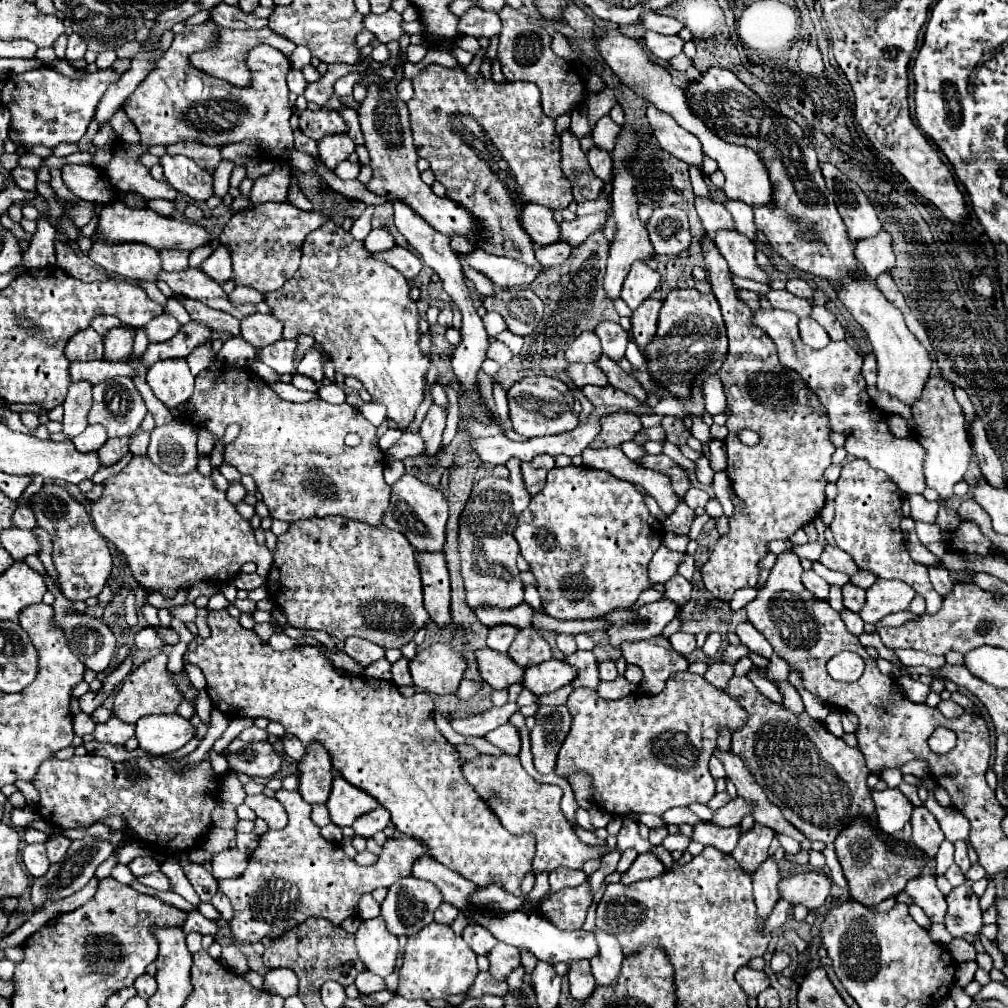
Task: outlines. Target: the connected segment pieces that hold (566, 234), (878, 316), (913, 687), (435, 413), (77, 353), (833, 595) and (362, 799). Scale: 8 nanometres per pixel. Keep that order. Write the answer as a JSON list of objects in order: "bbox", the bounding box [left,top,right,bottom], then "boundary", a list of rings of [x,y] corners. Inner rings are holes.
[{"bbox":[560,213,606,247],"boundary":[[[596,213],[596,215],[586,215],[586,217],[576,217],[574,221],[562,221],[560,223],[560,233],[562,241],[568,241],[572,247],[584,243],[590,233],[598,231],[606,223],[606,213]]]},{"bbox":[834,273,932,405],"boundary":[[[866,273],[850,275],[846,283],[834,285],[834,289],[838,299],[862,325],[862,329],[868,333],[868,339],[872,341],[878,359],[878,389],[898,397],[906,405],[912,405],[922,395],[924,383],[930,377],[932,361],[924,345],[908,331],[902,311],[882,295],[876,281],[872,281]]]},{"bbox":[898,677,930,703],"boundary":[[[900,677],[898,685],[900,685],[900,689],[902,689],[906,699],[910,699],[914,703],[926,703],[926,697],[930,693],[928,685],[924,685],[920,681],[914,681],[912,677]]]},{"bbox":[420,405,446,459],"boundary":[[[432,405],[420,427],[420,437],[426,441],[426,453],[424,453],[426,457],[434,459],[442,451],[440,441],[444,427],[446,427],[446,409],[440,405]]]},{"bbox":[66,327,102,363],"boundary":[[[92,327],[82,329],[82,333],[74,333],[74,337],[70,337],[70,341],[66,343],[66,359],[70,363],[96,361],[98,357],[102,357],[102,353],[102,335],[96,333]]]},{"bbox":[826,585,844,613],"boundary":[[[830,585],[830,595],[826,599],[830,603],[830,607],[838,613],[844,611],[844,603],[842,603],[842,587],[836,587],[836,585]]]},{"bbox":[326,777,378,827],"boundary":[[[336,777],[326,807],[330,811],[332,823],[338,827],[350,827],[354,819],[376,809],[378,801],[362,789],[354,789],[348,781],[344,781],[344,777]]]}]

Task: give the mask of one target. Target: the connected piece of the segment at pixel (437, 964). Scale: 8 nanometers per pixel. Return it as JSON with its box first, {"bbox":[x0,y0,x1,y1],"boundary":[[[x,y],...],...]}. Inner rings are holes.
{"bbox":[396,921,478,999],"boundary":[[[434,921],[408,939],[404,963],[398,969],[398,975],[396,993],[406,999],[448,999],[450,995],[466,993],[474,983],[474,977],[478,975],[476,953],[452,931],[452,927]]]}

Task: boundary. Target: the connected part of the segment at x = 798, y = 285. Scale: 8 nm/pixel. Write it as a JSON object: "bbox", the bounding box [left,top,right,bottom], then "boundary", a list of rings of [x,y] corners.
{"bbox":[786,279,814,299],"boundary":[[[790,279],[788,285],[786,285],[786,289],[790,293],[794,293],[796,297],[802,297],[802,299],[812,299],[812,295],[814,295],[812,289],[810,289],[810,285],[806,281],[802,281],[802,279]]]}

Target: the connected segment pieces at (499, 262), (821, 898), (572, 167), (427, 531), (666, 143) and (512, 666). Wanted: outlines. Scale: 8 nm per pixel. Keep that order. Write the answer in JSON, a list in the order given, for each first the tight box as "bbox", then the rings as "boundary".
[{"bbox":[458,249,544,287],"boundary":[[[476,249],[474,253],[468,253],[468,255],[458,255],[458,257],[464,257],[474,269],[488,275],[494,281],[494,285],[500,285],[500,287],[530,285],[544,271],[544,265],[540,263],[526,265],[514,259],[484,253],[482,249]]]},{"bbox":[780,871,832,909],"boundary":[[[816,871],[794,873],[780,879],[780,897],[792,905],[802,903],[808,909],[818,909],[826,903],[832,889],[832,881]]]},{"bbox":[560,129,602,201],"boundary":[[[566,129],[560,135],[560,139],[562,139],[562,171],[572,183],[574,199],[584,201],[598,197],[602,189],[602,181],[590,171],[586,153],[580,149],[578,139],[570,129]]]},{"bbox":[382,473,448,551],"boundary":[[[408,473],[402,475],[392,485],[390,505],[382,517],[382,523],[390,529],[400,531],[418,551],[442,551],[446,521],[448,521],[448,501],[438,489],[424,485],[422,481],[418,481]]]},{"bbox":[648,105,704,177],"boundary":[[[648,105],[648,121],[650,121],[650,127],[652,127],[652,131],[654,131],[660,147],[662,147],[664,151],[672,153],[674,157],[682,159],[684,163],[698,167],[700,173],[702,173],[702,177],[704,177],[704,171],[702,171],[702,159],[704,159],[704,155],[702,155],[702,147],[700,147],[698,139],[696,139],[692,133],[686,133],[686,129],[682,129],[682,127],[680,127],[676,121],[672,121],[666,113],[654,109],[654,105]]]},{"bbox":[476,647,526,689],"boundary":[[[486,647],[476,651],[476,657],[480,665],[480,675],[492,689],[508,689],[514,683],[522,685],[522,677],[526,669],[514,663],[510,655]]]}]

